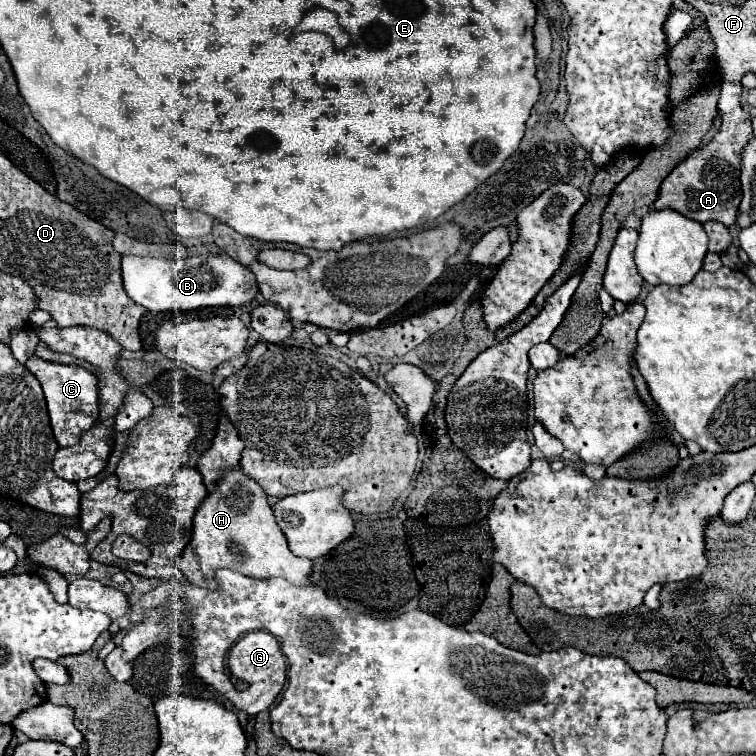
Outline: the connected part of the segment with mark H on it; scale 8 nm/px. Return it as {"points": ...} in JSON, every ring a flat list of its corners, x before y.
{"points":[[242,469,228,471,198,507,192,539,182,549,178,565,192,585,206,589,216,587,214,573,222,567,254,579,284,577,292,585,310,585,314,567,310,559,300,559,288,549,288,541,274,519,266,493]]}

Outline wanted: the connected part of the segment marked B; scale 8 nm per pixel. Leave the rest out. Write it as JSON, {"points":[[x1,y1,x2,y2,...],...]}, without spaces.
{"points":[[226,253,194,255,180,261,124,255,122,279,128,297,152,313,192,311,202,307,240,307,254,301,258,295,254,273]]}

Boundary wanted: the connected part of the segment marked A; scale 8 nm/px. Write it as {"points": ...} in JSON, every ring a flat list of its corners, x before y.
{"points":[[724,81,722,95,718,99,718,109,722,113,722,127,716,137,702,149,686,157,672,173,662,181,658,199,652,203,652,209,672,209,688,219,698,223,720,221,730,227,736,221,738,205,742,199,740,189,740,153,752,135,750,113,740,103,742,85]]}

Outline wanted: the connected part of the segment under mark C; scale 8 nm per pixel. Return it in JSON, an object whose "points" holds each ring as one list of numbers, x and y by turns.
{"points":[[32,355,30,361,26,363,28,369,36,375,36,379,40,381,44,395,46,395,46,403,48,403,48,413,50,413,50,423,54,429,54,437,58,441,60,447,68,447,68,445,76,445,82,431,92,427,98,419,98,391,96,391,96,377,80,367,80,365,64,365,64,363,52,363,52,361,44,361,38,355]]}

